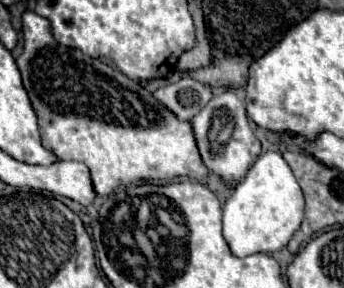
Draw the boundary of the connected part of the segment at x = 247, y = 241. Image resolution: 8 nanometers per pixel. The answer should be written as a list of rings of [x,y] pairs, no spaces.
[[[265,151],[257,157],[253,167],[249,169],[245,181],[241,181],[233,189],[231,197],[227,199],[227,203],[223,207],[223,235],[225,235],[233,255],[237,255],[237,257],[245,257],[251,253],[273,253],[289,243],[289,239],[293,237],[293,233],[297,231],[297,227],[303,221],[303,213],[305,213],[303,191],[295,179],[291,167],[283,159],[281,151]]]

